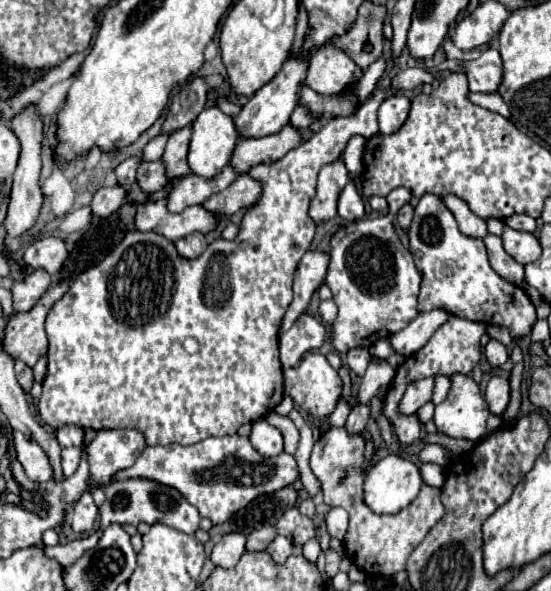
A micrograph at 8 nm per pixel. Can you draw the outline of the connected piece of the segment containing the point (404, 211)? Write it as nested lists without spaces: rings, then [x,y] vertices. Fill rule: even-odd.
[[[404,205],[404,207],[398,211],[398,215],[396,215],[396,223],[400,225],[400,229],[408,229],[408,227],[410,227],[412,213],[414,213],[414,209],[412,209],[410,205]]]

